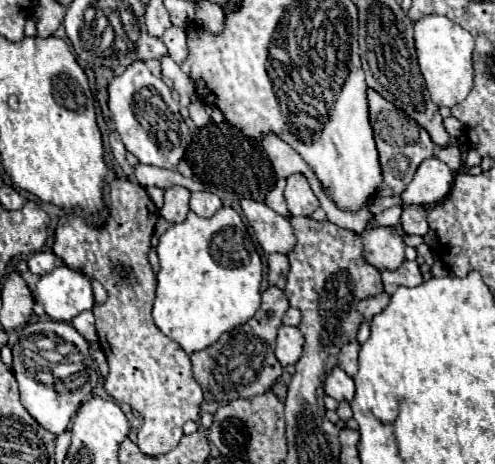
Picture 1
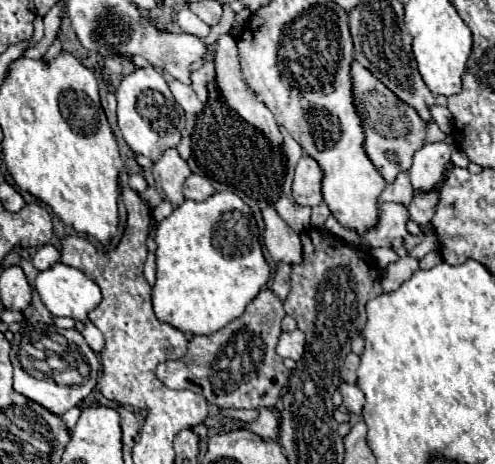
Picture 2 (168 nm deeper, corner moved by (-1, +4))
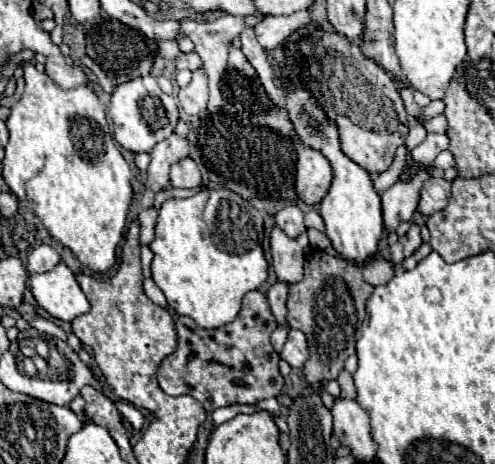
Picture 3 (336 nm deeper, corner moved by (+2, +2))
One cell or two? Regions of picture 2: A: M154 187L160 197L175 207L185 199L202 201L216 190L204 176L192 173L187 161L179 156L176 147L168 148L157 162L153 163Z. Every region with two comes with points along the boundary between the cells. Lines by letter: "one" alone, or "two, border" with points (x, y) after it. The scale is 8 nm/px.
A: two, border (192, 173), (182, 183), (181, 191), (185, 198)

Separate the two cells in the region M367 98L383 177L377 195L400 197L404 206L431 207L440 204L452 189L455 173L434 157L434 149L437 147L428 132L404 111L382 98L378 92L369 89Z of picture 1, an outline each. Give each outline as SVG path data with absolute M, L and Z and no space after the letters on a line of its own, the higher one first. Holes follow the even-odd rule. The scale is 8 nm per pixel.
M367 91L370 122L374 132L375 144L379 152L379 161L383 182L378 187L377 195L383 197L400 197L418 171L423 160L434 157L436 145L428 132L416 123L416 120L394 107L391 102L382 98L378 92Z
M438 158L423 160L414 178L400 196L402 204L424 207L440 204L452 189L454 179L455 173Z

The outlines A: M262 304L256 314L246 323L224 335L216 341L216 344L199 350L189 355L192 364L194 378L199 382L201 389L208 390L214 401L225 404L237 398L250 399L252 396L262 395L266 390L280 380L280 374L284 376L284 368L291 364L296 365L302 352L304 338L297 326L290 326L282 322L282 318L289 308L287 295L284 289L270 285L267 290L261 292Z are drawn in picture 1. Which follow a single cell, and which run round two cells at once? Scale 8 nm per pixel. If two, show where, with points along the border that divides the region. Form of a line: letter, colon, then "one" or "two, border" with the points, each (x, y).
A: two, border (283, 323), (277, 328), (273, 347), (275, 358), (283, 366)

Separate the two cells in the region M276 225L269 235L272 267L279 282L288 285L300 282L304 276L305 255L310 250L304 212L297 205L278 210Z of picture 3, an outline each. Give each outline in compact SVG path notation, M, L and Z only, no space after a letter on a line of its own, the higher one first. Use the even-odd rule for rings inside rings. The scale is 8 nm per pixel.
M297 205L286 206L286 208L278 210L274 218L276 218L276 225L290 238L297 238L307 230L304 225L304 212Z
M275 225L269 235L272 267L279 282L288 285L300 282L304 276L305 255L310 250L308 231L297 238L290 238Z

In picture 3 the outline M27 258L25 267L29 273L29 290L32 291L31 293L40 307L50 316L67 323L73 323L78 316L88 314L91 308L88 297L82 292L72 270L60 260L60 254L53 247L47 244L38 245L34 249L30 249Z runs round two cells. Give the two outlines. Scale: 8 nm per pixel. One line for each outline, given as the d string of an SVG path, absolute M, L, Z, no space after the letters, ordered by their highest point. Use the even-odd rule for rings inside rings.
M41 244L30 249L27 257L26 269L29 275L34 273L48 272L60 263L60 254L53 247L47 244Z
M63 261L48 272L29 275L28 286L37 304L58 320L73 323L91 308L75 275Z

